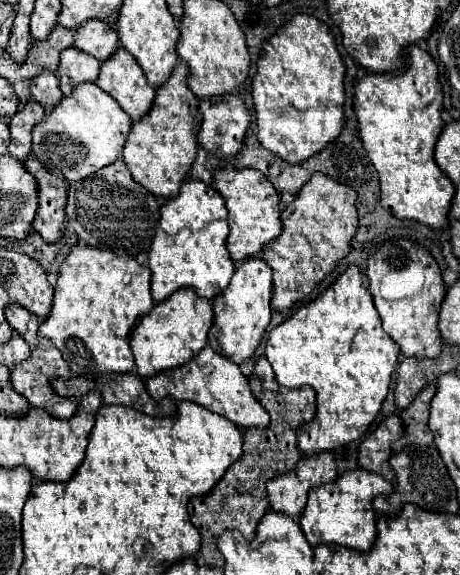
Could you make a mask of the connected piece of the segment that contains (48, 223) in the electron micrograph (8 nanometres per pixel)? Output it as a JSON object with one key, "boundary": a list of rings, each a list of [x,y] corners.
{"boundary":[[[33,155],[25,161],[27,171],[37,179],[39,185],[39,211],[33,221],[33,229],[41,233],[49,243],[63,239],[67,183],[51,175]]]}

